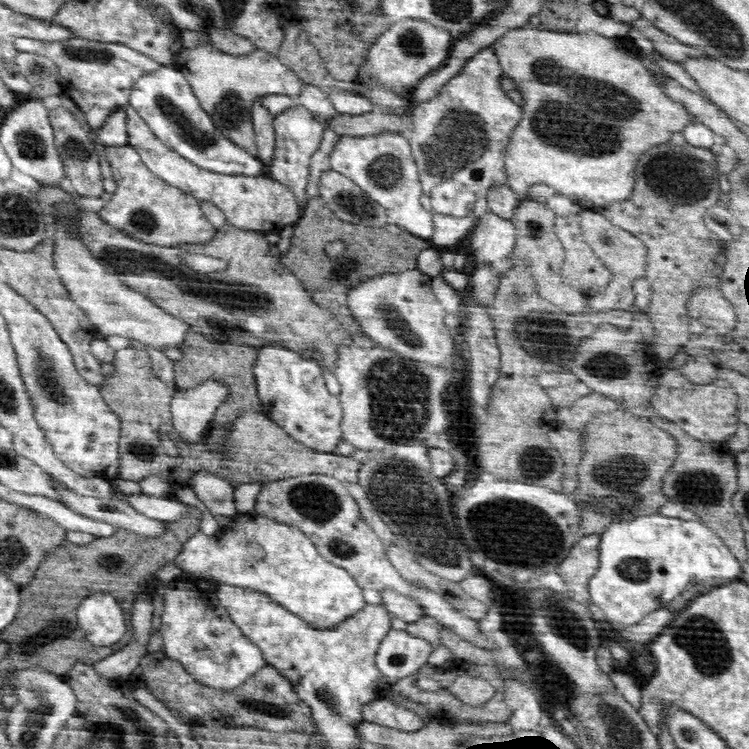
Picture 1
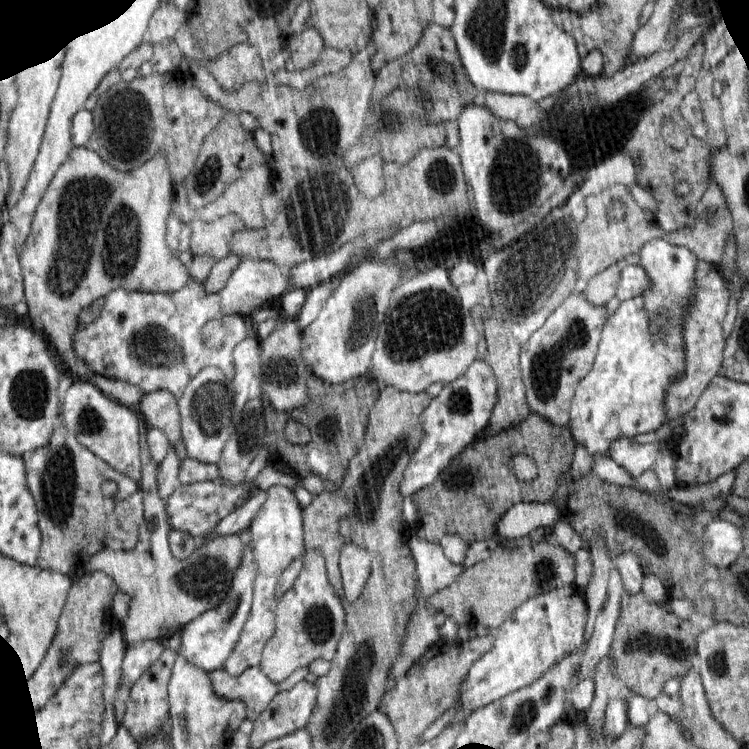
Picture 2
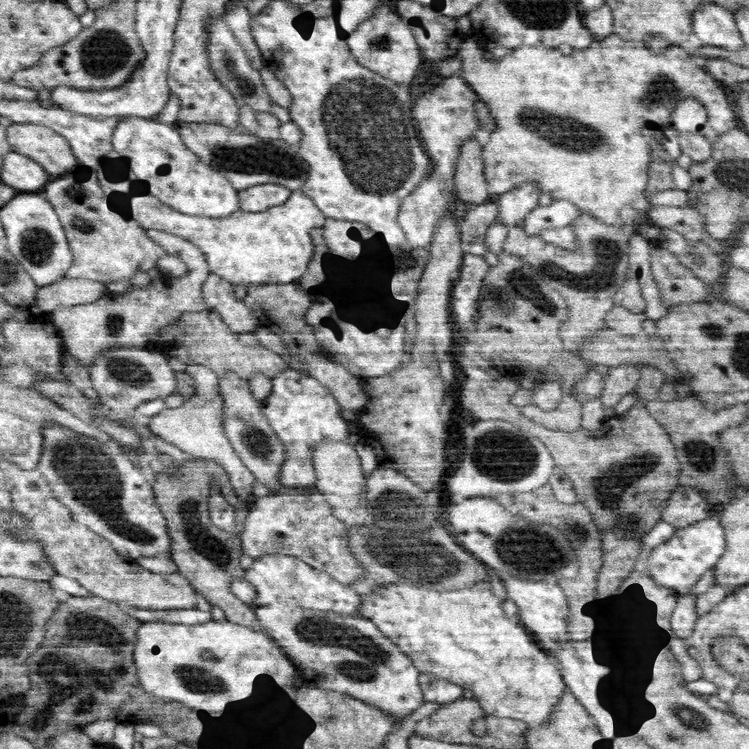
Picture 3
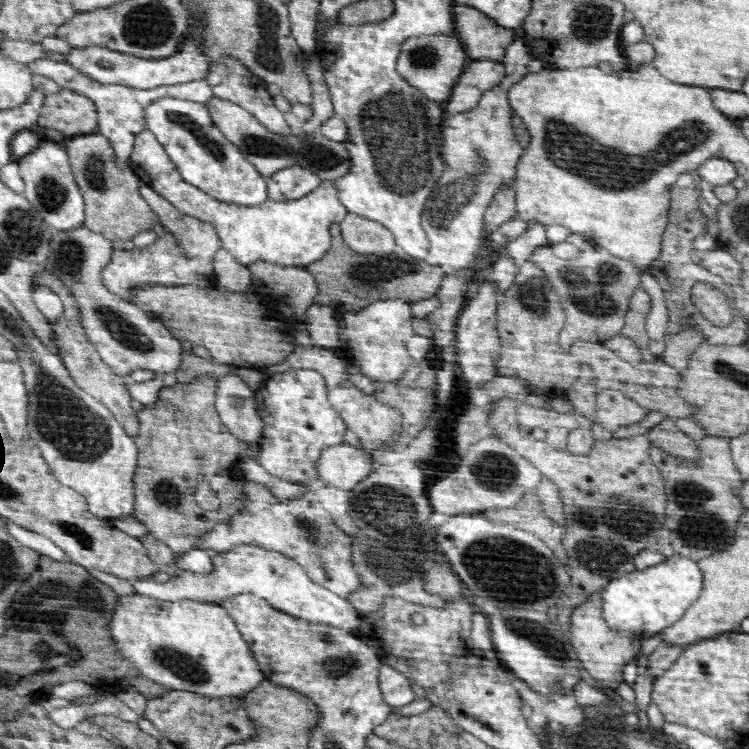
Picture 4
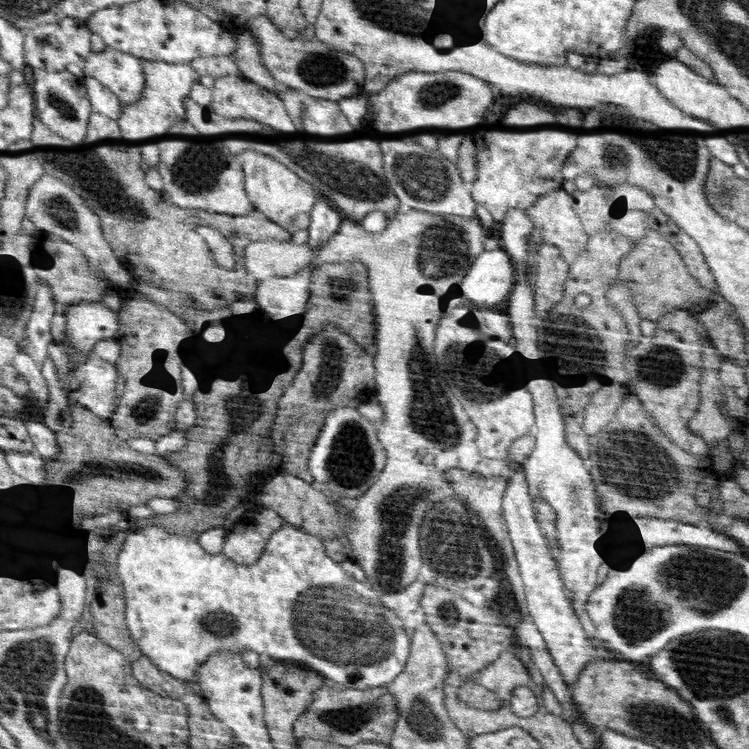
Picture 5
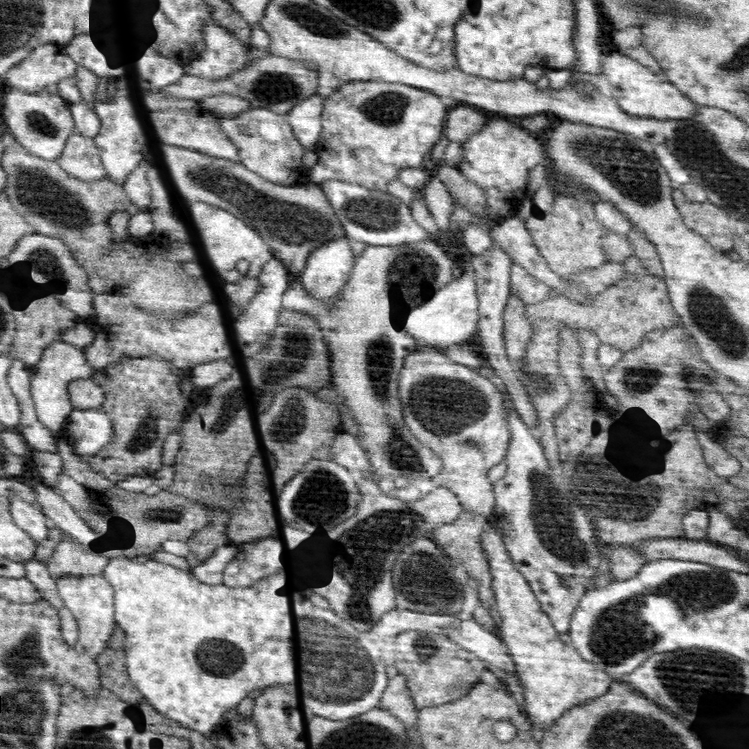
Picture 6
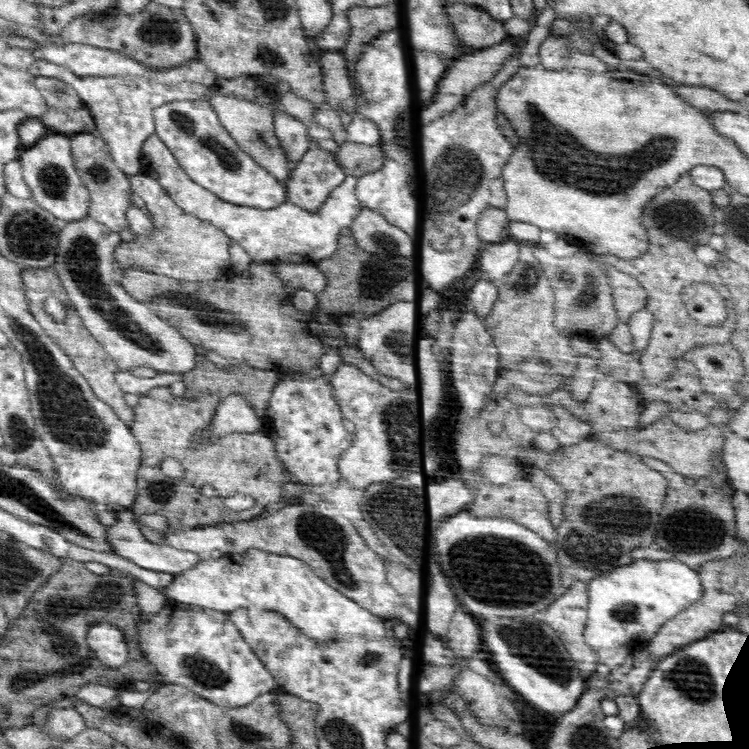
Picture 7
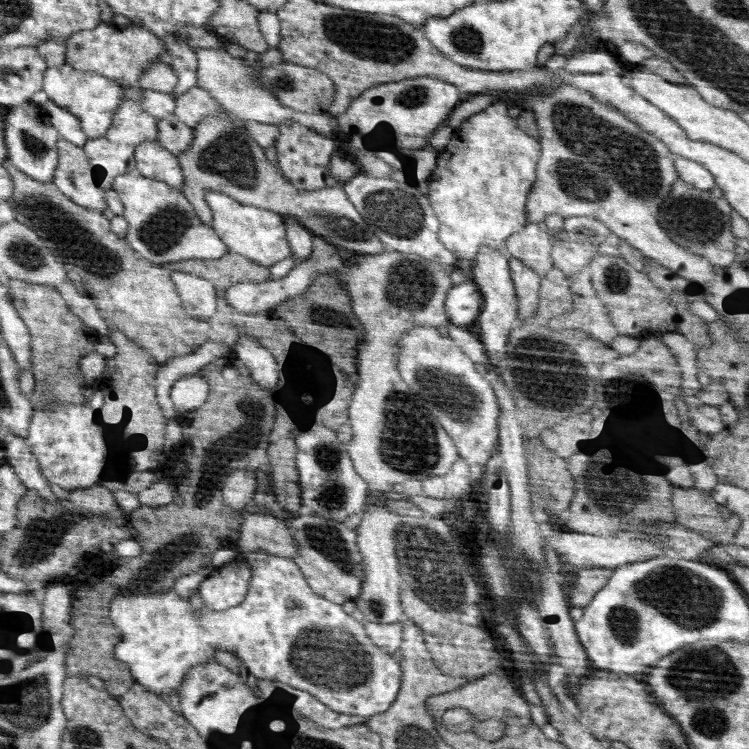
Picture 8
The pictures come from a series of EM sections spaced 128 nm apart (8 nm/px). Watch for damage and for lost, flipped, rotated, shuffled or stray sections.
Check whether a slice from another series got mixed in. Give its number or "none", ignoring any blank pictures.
none

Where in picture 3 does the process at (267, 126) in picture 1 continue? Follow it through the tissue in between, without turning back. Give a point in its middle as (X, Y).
(203, 99)

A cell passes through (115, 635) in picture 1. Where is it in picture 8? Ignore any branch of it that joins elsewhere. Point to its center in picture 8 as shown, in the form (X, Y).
(284, 631)

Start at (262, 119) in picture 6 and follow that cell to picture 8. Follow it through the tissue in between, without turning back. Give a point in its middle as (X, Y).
(305, 157)

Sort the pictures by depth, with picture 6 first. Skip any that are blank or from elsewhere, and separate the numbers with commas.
6, 5, 8, 2, 1, 7, 4, 3

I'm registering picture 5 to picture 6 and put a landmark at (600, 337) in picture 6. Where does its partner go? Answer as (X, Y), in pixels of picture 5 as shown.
(632, 312)

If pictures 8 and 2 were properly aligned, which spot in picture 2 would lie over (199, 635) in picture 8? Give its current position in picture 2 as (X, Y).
(678, 457)

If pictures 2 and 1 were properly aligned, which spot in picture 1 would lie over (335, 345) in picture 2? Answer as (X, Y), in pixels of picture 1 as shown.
(408, 311)

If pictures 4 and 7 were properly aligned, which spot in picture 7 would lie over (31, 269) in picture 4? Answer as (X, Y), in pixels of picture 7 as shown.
(37, 269)

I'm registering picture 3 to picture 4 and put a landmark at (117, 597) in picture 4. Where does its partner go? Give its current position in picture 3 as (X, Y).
(148, 628)

